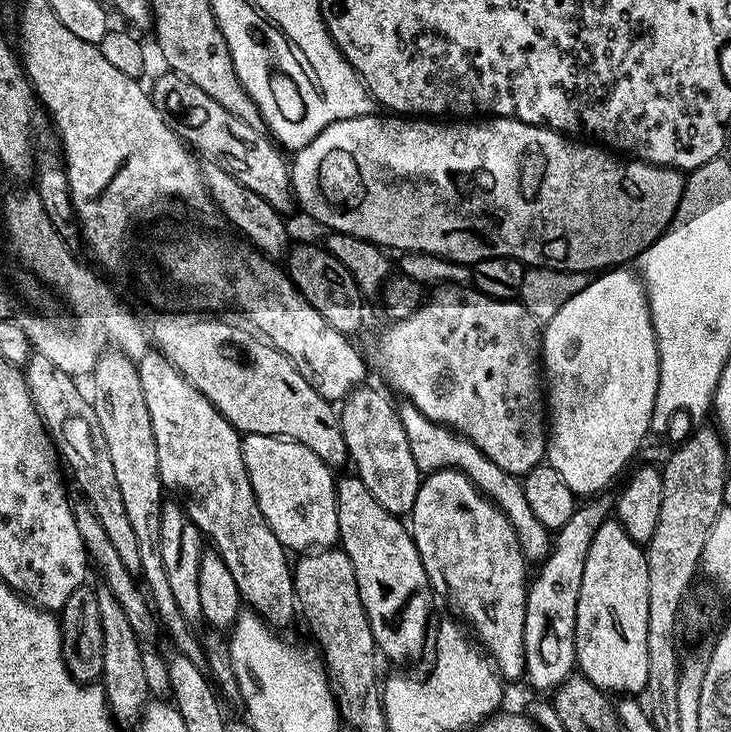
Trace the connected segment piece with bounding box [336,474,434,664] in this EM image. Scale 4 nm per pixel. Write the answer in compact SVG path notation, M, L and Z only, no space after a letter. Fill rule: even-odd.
M355 474L339 477L336 480L336 513L338 514L339 547L350 558L354 566L354 578L358 582L358 594L362 598L362 606L370 624L376 651L394 663L400 664L407 654L408 648L416 648L419 644L429 643L428 619L432 616L432 599L434 593L428 582L428 575L422 566L422 558L416 549L409 529L402 524L399 517L388 513L378 504L370 490Z

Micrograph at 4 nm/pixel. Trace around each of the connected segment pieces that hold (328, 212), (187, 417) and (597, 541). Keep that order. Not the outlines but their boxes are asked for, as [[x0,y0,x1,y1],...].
[[290,114,685,274],[138,350,298,630],[576,518,650,698]]

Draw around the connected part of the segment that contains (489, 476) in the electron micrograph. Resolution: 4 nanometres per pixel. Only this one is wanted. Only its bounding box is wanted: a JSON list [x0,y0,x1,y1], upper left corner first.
[398,402,550,562]

